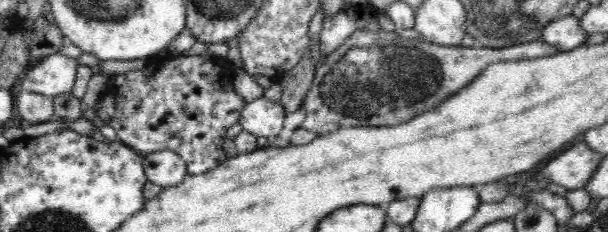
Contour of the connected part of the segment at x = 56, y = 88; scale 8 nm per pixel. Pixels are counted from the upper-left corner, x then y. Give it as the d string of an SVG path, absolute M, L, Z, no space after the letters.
M61 53L45 57L39 65L32 65L22 77L16 91L26 90L55 97L71 93L79 64Z

